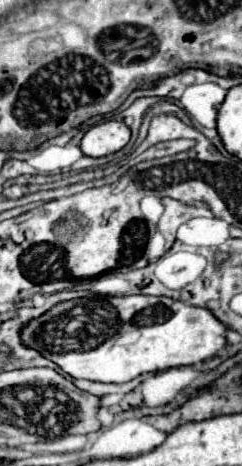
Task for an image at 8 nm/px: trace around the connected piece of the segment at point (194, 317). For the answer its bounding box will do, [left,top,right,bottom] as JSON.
[20,296,226,382]

